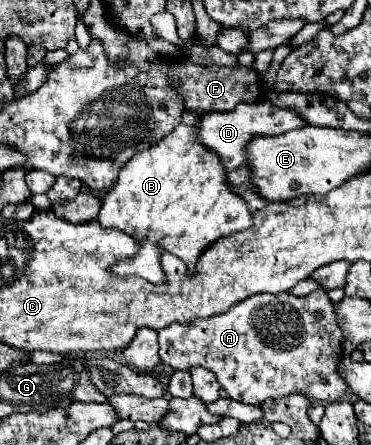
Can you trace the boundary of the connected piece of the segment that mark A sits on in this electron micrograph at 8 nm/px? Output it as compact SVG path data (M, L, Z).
M291 292L279 294L255 294L237 302L231 310L197 318L189 324L171 324L159 330L159 356L173 370L189 370L203 366L215 372L219 384L227 390L229 398L243 404L263 404L269 398L281 398L287 394L303 394L311 400L337 402L345 396L345 380L337 372L337 364L343 354L343 332L337 326L333 302L325 292L311 292L307 296L295 296Z

